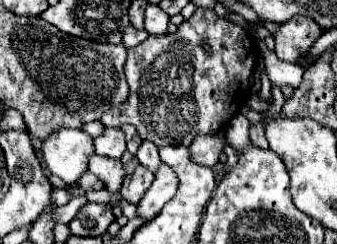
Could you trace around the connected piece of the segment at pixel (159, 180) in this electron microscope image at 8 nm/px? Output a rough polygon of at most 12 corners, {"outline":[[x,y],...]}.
{"outline":[[162,164],[136,204],[138,218],[154,218],[176,194],[178,178]]}

